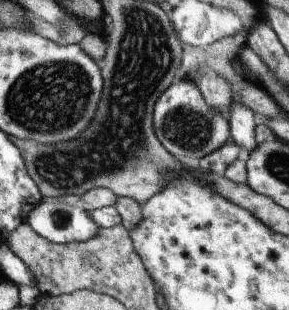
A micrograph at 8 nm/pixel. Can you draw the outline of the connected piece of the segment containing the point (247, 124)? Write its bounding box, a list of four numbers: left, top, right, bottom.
[227,99,257,162]

